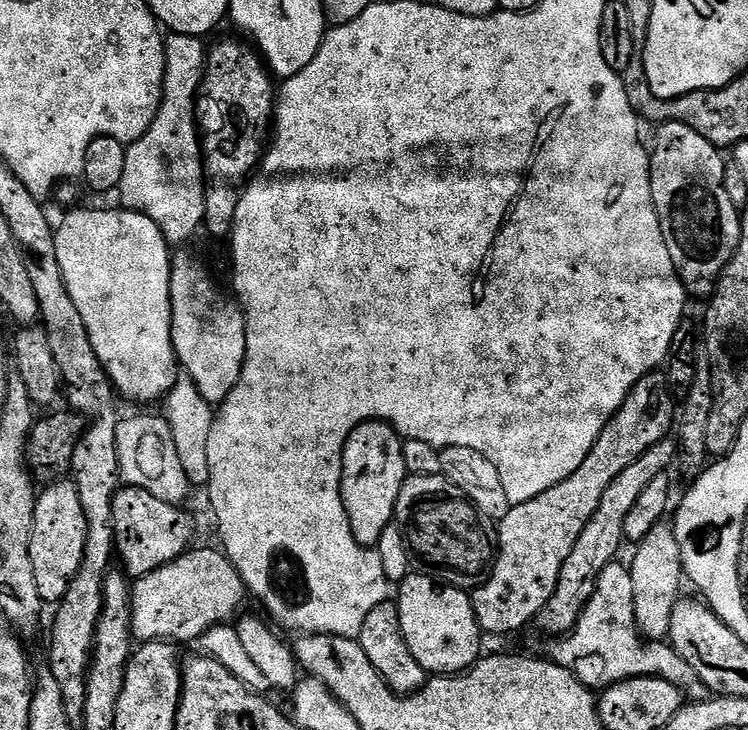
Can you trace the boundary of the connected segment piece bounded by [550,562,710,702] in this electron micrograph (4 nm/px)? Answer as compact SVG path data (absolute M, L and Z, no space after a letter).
M613 562L602 570L598 586L575 628L567 636L553 639L550 659L553 664L570 670L586 687L603 690L635 676L657 676L683 692L689 701L709 699L708 688L698 678L694 666L686 662L667 643L646 642L634 618L634 578L627 563Z

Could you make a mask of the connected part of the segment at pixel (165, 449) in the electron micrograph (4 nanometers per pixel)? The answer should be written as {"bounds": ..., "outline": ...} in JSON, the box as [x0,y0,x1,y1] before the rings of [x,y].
{"bounds":[118,415,190,506],"outline":[[[163,415],[121,419],[118,426],[118,466],[120,479],[127,487],[146,490],[146,494],[154,494],[154,498],[162,498],[162,502],[177,506],[185,503],[183,500],[188,496],[190,485],[174,446],[174,434]]]}

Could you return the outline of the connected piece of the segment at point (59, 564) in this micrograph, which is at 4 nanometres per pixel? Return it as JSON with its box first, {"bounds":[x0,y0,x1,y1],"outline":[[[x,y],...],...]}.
{"bounds":[30,479,86,606],"outline":[[[57,479],[45,488],[48,489],[45,492],[43,489],[36,498],[30,538],[30,566],[34,566],[34,579],[41,601],[55,606],[66,590],[70,590],[70,582],[74,582],[74,574],[78,574],[78,566],[82,566],[82,554],[86,550],[86,514],[71,479]]]}

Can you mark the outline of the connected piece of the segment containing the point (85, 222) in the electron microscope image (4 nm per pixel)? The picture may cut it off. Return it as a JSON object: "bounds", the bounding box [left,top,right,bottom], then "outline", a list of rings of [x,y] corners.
{"bounds":[56,206,178,404],"outline":[[[76,206],[72,212],[56,228],[56,245],[58,246],[58,266],[62,266],[62,278],[66,282],[66,290],[70,290],[70,298],[74,298],[74,306],[82,313],[82,322],[86,322],[86,330],[90,334],[90,342],[94,346],[94,354],[98,354],[98,362],[106,370],[106,374],[112,380],[113,389],[121,397],[128,400],[137,400],[140,404],[152,404],[163,401],[164,397],[178,379],[178,361],[176,351],[172,345],[172,307],[170,306],[170,272],[172,270],[172,252],[167,238],[158,230],[150,218],[146,218],[137,212],[130,212],[123,207],[116,208],[80,208]]]}

